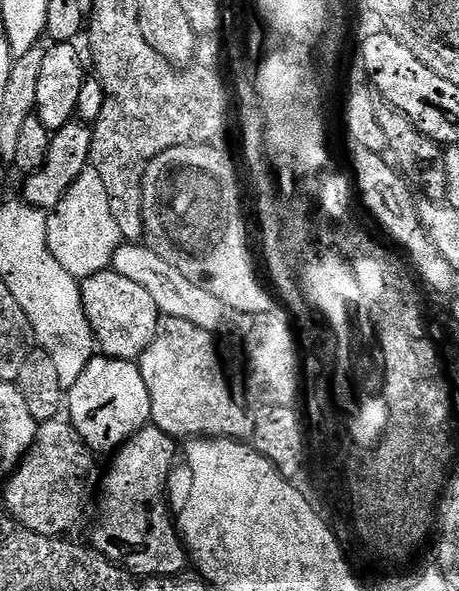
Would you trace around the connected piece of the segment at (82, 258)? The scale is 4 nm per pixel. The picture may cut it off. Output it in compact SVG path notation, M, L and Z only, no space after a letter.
M92 167L84 172L69 186L65 198L56 208L50 209L47 218L47 248L65 266L70 276L82 282L98 272L106 272L111 268L111 259L121 243L117 230L117 222L113 218L113 210L109 210L109 190L105 190L105 182Z

